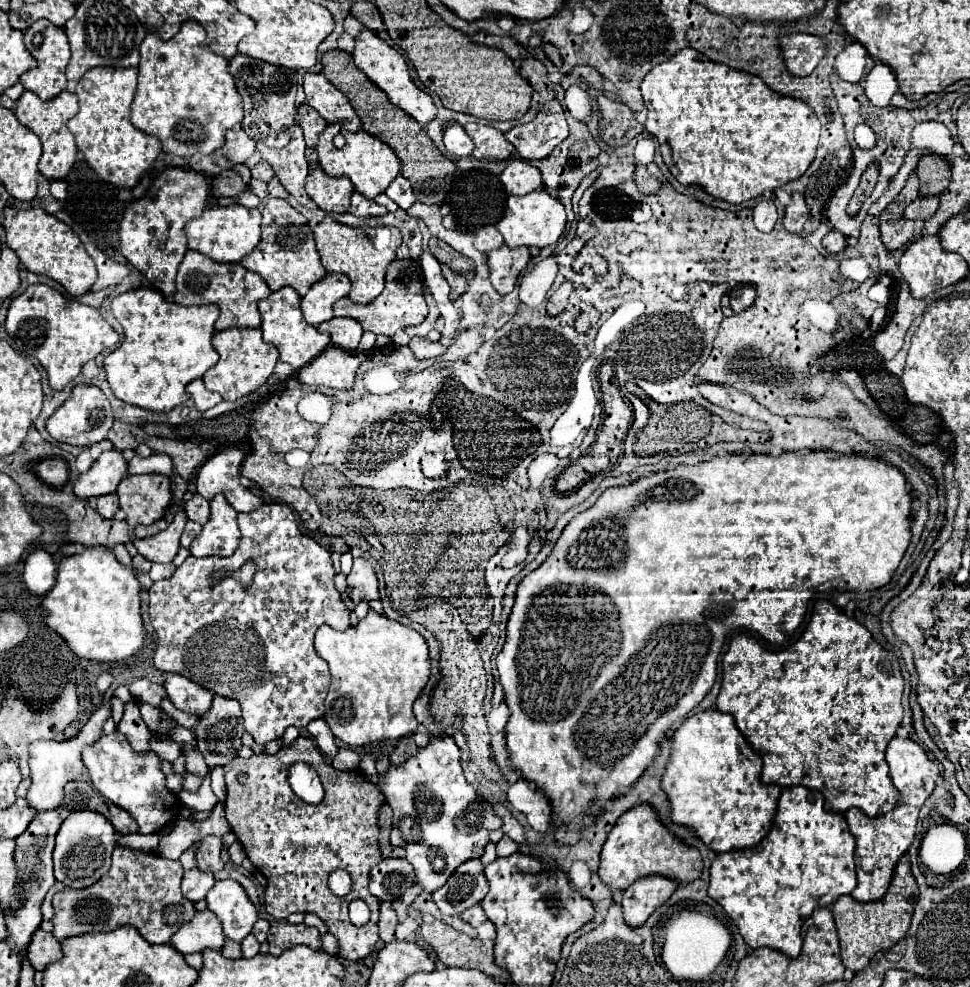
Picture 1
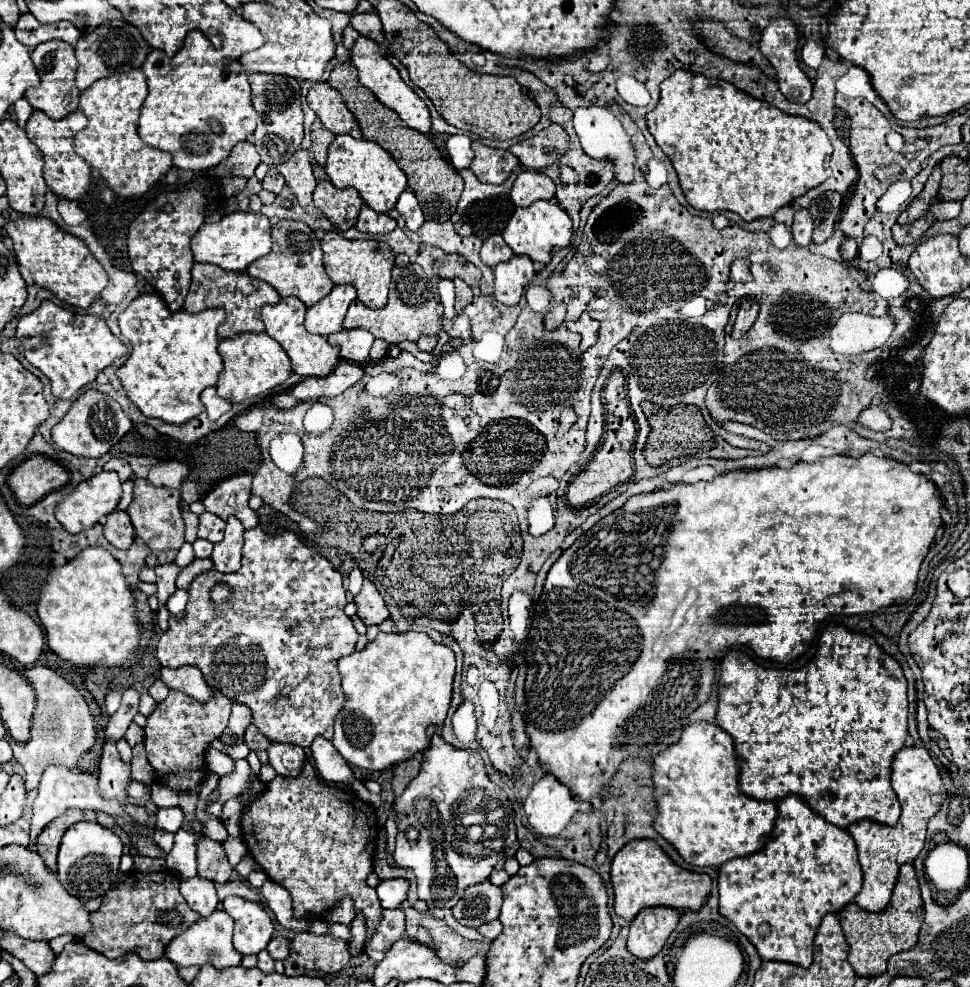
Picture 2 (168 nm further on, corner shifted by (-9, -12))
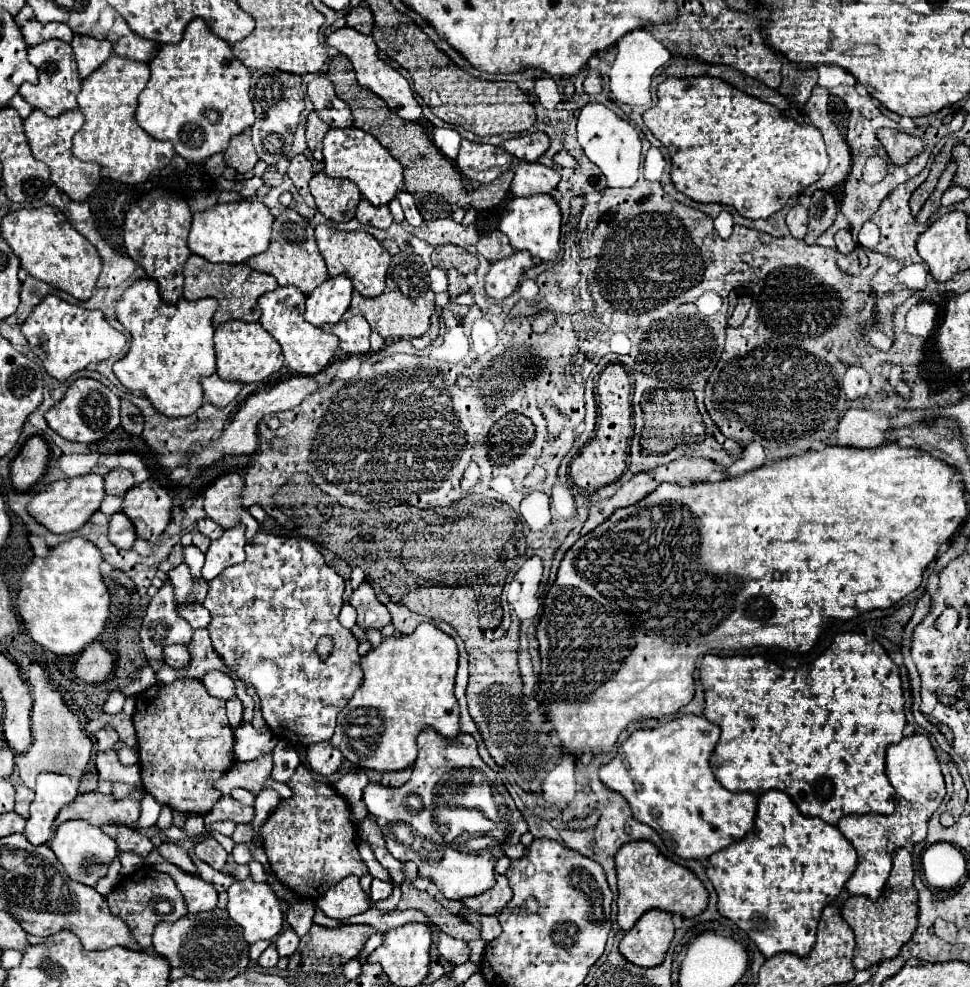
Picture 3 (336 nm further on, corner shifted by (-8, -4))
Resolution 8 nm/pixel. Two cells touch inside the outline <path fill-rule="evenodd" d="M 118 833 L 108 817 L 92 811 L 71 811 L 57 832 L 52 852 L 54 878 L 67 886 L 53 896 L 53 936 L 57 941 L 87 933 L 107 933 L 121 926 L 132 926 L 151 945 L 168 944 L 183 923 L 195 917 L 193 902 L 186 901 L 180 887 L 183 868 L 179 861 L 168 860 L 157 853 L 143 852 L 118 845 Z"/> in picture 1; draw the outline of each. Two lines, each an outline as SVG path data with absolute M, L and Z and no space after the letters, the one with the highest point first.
M71 811L57 832L52 852L54 878L74 890L83 890L99 881L111 868L112 854L118 845L118 833L108 817L92 811Z
M117 845L112 854L111 868L99 881L83 890L64 888L53 896L53 936L57 941L72 936L81 936L87 933L107 933L118 930L121 926L132 926L144 941L151 945L168 944L172 935L179 930L183 923L190 922L195 917L195 906L193 902L186 901L180 887L183 878L183 868L179 861L168 860L158 856L157 853L143 852L137 849Z

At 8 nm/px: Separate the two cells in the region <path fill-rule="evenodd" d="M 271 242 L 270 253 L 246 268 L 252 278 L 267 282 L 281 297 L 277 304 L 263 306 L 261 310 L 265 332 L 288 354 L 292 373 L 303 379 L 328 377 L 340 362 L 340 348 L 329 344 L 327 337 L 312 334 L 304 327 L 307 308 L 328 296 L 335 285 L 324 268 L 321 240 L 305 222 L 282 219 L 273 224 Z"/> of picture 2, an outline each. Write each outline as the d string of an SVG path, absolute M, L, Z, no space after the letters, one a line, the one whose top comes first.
M282 219L273 224L271 242L270 253L255 260L246 268L246 272L252 278L270 284L278 291L281 298L294 296L302 300L307 308L314 306L319 300L330 294L335 284L326 274L321 240L316 237L311 226L302 221Z
M294 296L281 298L277 304L263 306L261 318L265 324L265 332L282 346L284 352L288 354L291 363L292 373L298 374L301 378L328 377L332 373L338 362L340 362L340 348L329 344L327 337L312 334L304 327L307 307L302 300Z

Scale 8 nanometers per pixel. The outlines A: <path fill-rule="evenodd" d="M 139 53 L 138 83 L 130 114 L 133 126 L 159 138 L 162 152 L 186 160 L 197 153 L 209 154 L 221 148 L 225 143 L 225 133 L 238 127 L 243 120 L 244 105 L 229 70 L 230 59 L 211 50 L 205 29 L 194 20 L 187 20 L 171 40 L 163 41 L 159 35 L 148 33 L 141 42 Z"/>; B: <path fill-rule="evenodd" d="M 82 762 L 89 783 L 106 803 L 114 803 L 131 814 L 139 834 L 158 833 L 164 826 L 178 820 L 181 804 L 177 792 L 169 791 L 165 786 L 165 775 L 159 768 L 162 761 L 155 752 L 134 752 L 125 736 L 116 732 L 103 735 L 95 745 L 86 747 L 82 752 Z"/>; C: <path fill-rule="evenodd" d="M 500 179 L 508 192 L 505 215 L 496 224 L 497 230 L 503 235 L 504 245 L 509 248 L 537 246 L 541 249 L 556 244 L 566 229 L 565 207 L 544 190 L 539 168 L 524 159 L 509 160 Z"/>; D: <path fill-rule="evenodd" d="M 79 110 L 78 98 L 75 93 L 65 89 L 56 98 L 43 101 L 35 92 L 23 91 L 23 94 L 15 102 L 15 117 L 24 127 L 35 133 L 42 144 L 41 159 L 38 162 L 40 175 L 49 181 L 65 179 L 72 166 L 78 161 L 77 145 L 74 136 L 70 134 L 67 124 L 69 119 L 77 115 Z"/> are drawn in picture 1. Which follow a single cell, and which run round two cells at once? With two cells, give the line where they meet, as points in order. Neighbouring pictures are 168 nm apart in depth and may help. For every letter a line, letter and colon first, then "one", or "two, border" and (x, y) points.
A: one
B: one
C: two, border (542, 188), (534, 189), (523, 195), (508, 195)
D: one

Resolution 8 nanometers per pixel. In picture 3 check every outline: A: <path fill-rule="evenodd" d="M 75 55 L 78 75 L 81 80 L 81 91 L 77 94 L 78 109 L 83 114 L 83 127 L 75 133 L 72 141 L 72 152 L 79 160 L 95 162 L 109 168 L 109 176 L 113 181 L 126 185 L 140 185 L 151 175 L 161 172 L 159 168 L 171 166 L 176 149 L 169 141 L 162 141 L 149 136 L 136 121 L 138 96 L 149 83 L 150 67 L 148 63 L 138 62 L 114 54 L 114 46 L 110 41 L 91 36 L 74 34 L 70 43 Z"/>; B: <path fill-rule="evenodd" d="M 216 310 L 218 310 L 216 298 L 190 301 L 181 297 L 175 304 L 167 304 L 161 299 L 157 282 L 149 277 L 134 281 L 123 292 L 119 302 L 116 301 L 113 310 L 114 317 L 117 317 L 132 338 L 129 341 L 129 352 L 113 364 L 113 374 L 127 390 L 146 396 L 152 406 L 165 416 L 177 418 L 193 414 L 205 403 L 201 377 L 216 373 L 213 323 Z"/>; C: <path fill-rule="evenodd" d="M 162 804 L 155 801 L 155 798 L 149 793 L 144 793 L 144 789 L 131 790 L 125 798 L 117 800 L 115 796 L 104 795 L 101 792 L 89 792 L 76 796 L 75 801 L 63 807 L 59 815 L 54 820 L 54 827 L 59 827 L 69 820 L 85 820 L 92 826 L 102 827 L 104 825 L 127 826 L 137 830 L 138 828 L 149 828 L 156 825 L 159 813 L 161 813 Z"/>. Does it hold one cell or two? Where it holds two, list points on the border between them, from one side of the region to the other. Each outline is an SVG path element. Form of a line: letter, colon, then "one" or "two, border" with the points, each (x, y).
A: two, border (113, 54), (97, 68), (81, 81)
B: one
C: two, border (144, 793), (140, 801), (139, 827)

